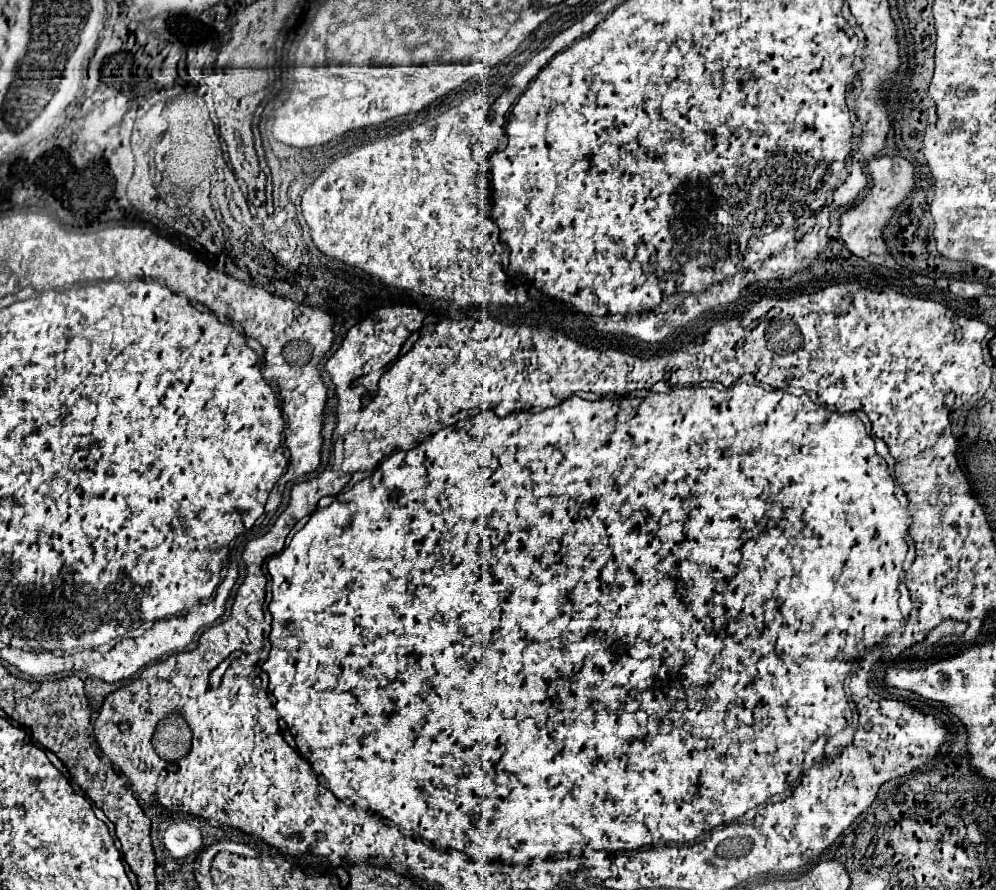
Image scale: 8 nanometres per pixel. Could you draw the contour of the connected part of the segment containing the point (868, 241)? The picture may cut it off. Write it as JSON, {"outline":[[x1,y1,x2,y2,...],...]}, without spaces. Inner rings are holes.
{"outline":[[881,156,875,157,867,163,867,171,873,177,873,183,871,183,873,187,867,189,865,197,861,201,857,201,855,207,851,207,847,213,843,213,841,239,845,241,847,249,853,255,863,257,865,261,869,261,873,265,891,267,892,270,899,272,901,266,897,265,897,261,889,253,883,231,885,231,889,219,893,217,895,209,899,207,899,203,903,203,911,195,911,191,915,189,915,167,911,161,901,156]]}

